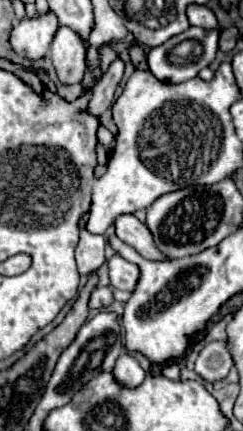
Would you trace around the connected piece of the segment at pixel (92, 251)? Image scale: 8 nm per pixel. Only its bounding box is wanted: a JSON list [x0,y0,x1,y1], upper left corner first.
[75,212,105,274]

